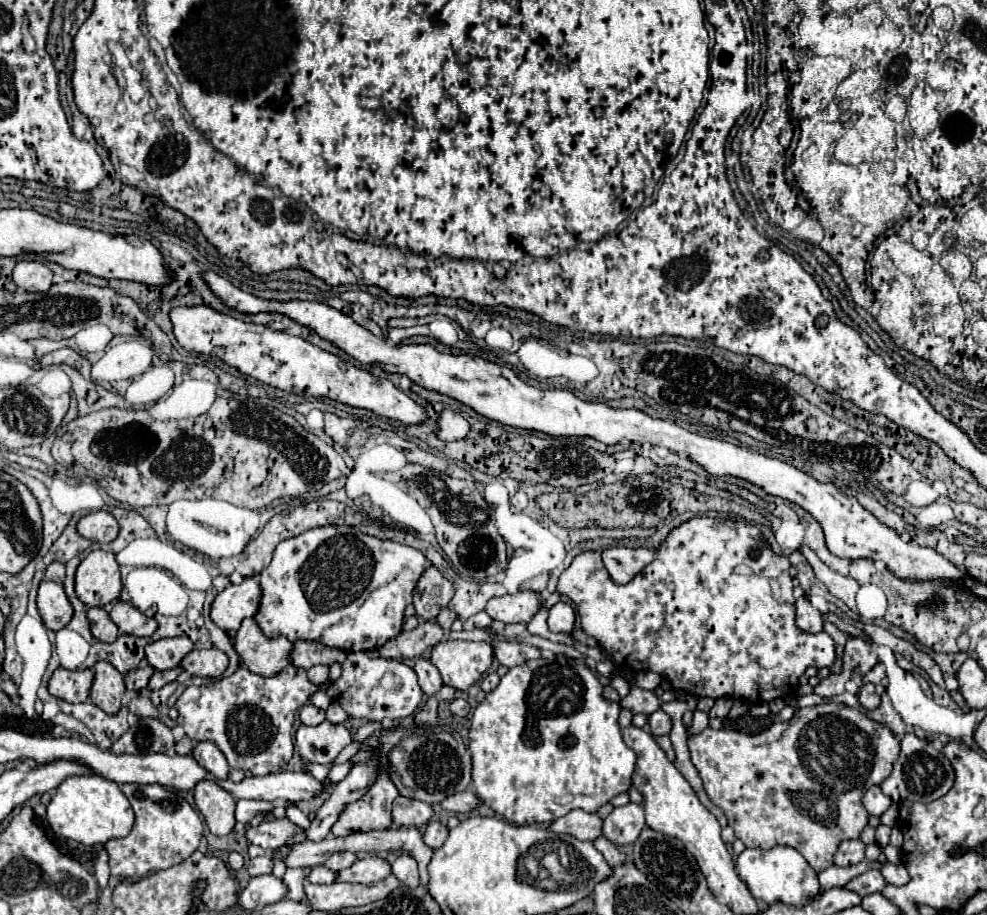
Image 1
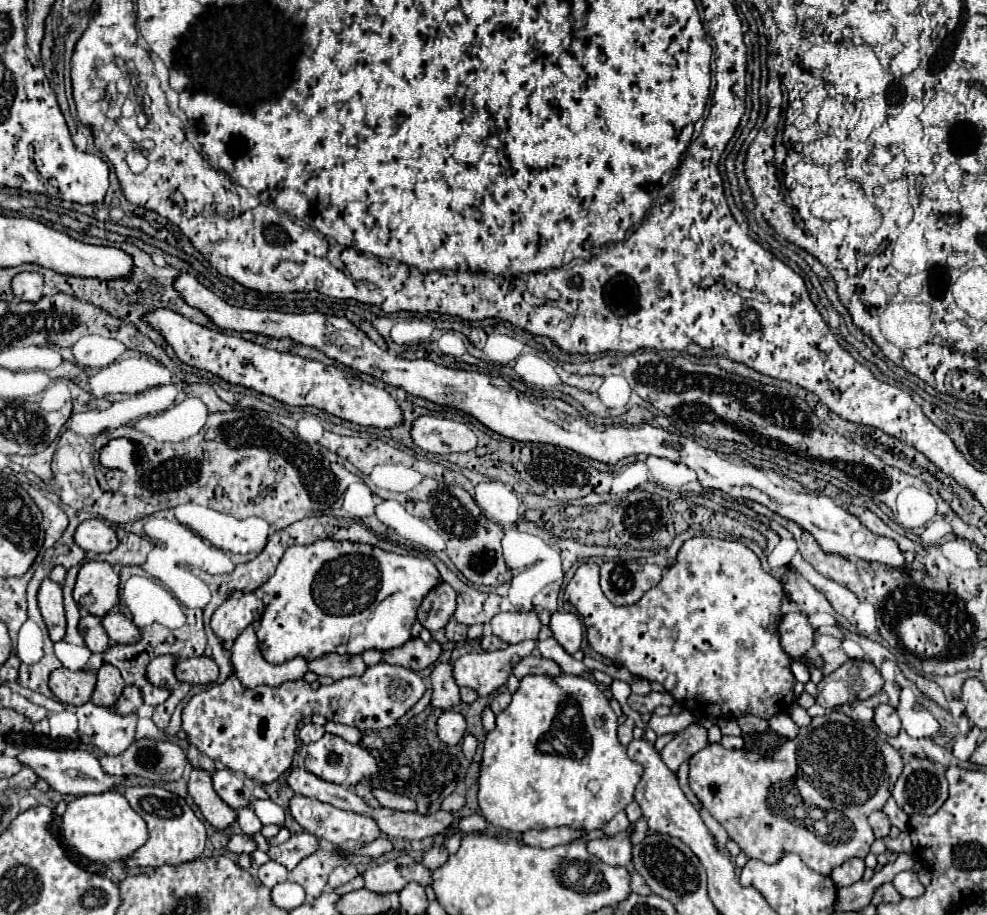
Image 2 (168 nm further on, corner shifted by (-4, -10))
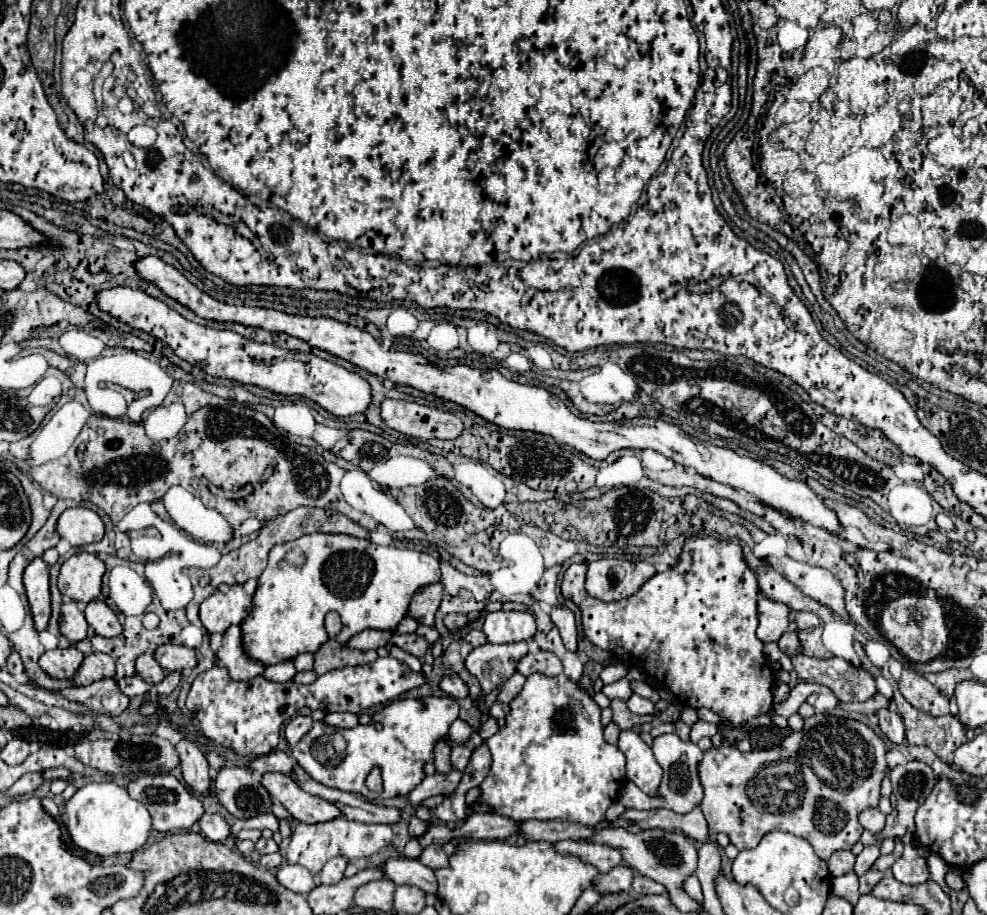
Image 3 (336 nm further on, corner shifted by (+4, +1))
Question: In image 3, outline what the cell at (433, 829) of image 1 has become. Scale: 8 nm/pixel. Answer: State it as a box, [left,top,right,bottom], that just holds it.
[420,845,448,869]

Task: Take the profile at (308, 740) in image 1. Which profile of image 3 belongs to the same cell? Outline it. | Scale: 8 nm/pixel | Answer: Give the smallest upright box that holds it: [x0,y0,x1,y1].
[292,695,458,801]

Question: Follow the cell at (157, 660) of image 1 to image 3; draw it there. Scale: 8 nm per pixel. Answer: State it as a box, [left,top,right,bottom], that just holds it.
[136,653,164,685]

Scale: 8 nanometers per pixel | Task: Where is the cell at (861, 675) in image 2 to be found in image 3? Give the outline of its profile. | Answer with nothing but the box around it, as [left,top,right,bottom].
[790,655,876,701]

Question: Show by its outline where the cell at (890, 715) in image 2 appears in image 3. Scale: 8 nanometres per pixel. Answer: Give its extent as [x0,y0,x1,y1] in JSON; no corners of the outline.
[878,709,906,745]

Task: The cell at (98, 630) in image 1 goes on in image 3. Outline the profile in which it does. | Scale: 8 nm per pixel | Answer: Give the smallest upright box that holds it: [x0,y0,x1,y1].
[58,601,88,645]

